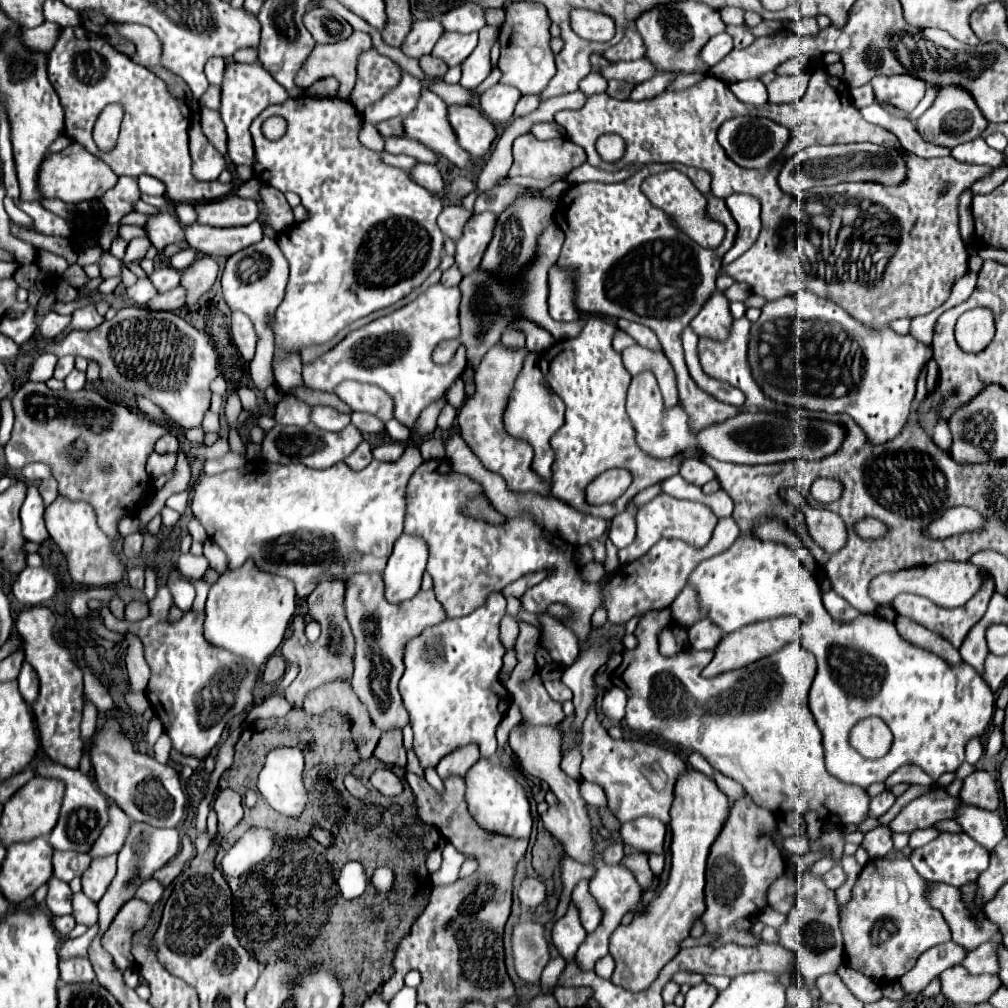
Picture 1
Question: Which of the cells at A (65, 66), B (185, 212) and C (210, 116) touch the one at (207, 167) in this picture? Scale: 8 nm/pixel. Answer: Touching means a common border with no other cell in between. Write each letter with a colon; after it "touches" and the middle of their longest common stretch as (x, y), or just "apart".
A: touches (191, 159)
B: apart
C: touches (209, 140)

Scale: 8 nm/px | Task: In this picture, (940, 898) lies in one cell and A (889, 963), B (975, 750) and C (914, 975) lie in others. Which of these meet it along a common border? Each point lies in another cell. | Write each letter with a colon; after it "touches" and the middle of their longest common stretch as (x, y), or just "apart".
A: touches (937, 909)
B: apart
C: touches (959, 944)

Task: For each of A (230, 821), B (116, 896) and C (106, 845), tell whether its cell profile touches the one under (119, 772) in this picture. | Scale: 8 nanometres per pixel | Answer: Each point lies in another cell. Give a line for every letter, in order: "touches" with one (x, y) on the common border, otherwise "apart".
A: apart
B: touches (155, 828)
C: touches (123, 811)

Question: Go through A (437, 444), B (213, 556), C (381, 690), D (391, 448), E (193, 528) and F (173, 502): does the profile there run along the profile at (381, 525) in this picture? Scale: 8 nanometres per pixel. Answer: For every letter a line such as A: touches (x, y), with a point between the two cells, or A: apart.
A: touches (421, 454)
B: touches (221, 551)
C: touches (369, 572)
D: touches (390, 461)
E: touches (201, 525)
F: touches (189, 502)

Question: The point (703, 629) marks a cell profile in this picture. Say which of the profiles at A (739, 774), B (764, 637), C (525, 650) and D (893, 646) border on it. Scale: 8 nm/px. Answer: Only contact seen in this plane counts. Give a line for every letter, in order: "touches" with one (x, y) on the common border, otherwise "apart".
A: touches (699, 649)
B: touches (718, 643)
C: apart
D: touches (714, 625)

